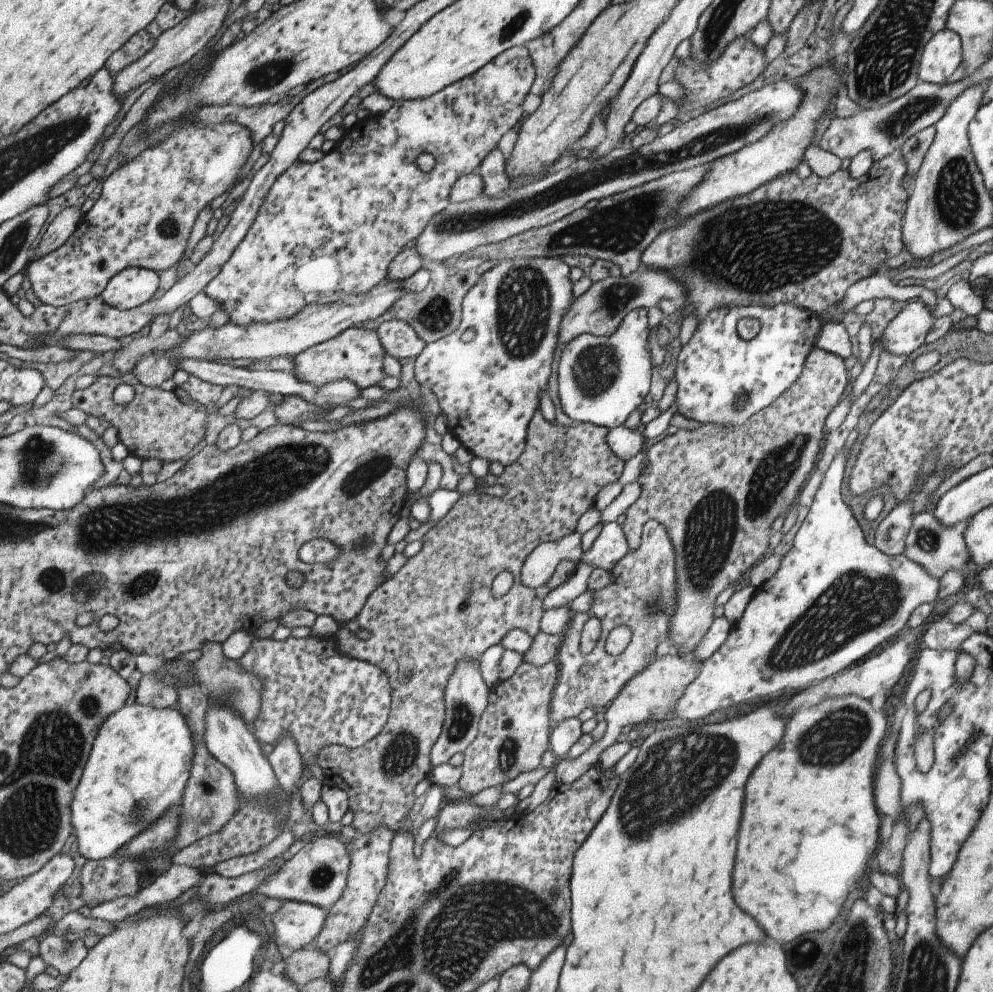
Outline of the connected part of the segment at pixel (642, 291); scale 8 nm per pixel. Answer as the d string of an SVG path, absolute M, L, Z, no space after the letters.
M641 264L627 276L621 274L616 277L608 276L589 285L590 287L581 296L573 298L567 312L561 317L555 338L557 344L567 344L584 333L597 337L611 336L630 310L657 307L657 302L663 298L673 300L675 306L681 308L688 304L687 291L683 283L670 277L663 269L658 271Z

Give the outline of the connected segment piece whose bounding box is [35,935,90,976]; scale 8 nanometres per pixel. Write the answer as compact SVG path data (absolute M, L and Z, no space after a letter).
M47 935L40 941L35 941L39 946L39 955L47 966L53 965L61 974L68 976L85 960L89 948L85 942L69 944L63 937Z

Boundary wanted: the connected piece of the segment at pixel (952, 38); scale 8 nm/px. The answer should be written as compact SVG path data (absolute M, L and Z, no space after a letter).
M944 29L930 36L920 54L917 80L940 85L961 63L960 39L955 32Z

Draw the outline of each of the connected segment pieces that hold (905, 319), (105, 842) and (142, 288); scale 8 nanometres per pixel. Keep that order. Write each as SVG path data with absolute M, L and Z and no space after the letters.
M915 301L907 304L895 318L887 324L887 330L881 332L878 344L884 352L895 356L909 355L925 342L925 334L929 332L933 317L931 308L923 302Z
M136 701L115 712L106 724L103 724L74 802L71 803L74 834L85 858L99 860L115 856L116 852L121 851L135 836L157 823L171 807L178 806L184 800L195 766L197 739L190 717L178 706L155 708L154 705L147 706Z
M129 267L115 275L101 295L107 304L126 311L153 300L160 288L160 273L148 268Z

